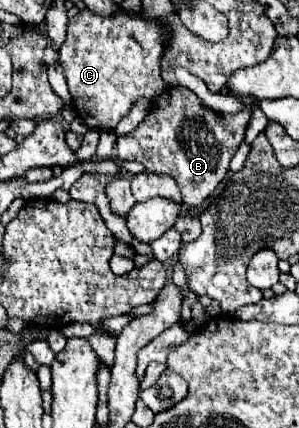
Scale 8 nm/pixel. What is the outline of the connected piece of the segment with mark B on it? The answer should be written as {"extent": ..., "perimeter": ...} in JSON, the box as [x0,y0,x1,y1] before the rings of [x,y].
{"extent":[118,87,254,207],"perimeter":[[[168,87],[152,101],[152,109],[148,117],[138,125],[138,129],[118,137],[118,159],[140,161],[148,171],[170,175],[176,179],[184,203],[198,207],[226,177],[230,159],[234,157],[238,145],[244,141],[244,129],[248,125],[250,107],[254,101],[246,97],[240,99],[246,103],[248,111],[224,113],[222,119],[216,119],[214,113],[208,111],[190,89]]]}

